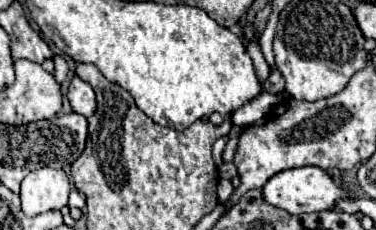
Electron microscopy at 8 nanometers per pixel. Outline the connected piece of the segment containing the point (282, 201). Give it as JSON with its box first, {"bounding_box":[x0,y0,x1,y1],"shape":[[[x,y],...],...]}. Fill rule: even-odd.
{"bounding_box":[262,167,348,213],"shape":[[[296,167],[296,169],[280,171],[266,181],[266,185],[262,187],[262,193],[264,193],[264,201],[268,201],[270,205],[284,209],[288,213],[326,211],[334,205],[334,201],[348,197],[346,191],[342,187],[338,187],[330,179],[330,175],[326,171],[322,171],[320,167]]]}

